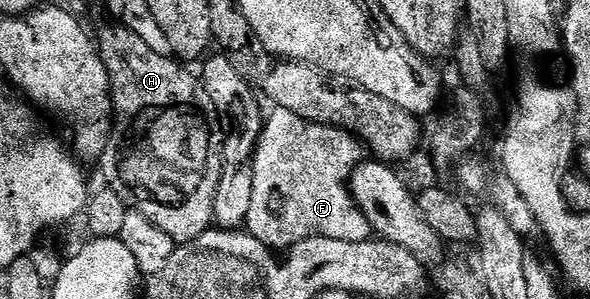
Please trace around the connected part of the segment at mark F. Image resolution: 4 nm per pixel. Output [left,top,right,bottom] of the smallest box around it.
[246,108,372,250]

